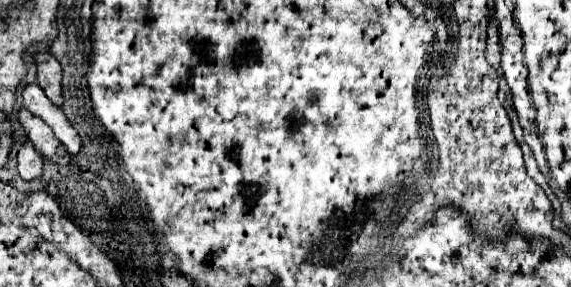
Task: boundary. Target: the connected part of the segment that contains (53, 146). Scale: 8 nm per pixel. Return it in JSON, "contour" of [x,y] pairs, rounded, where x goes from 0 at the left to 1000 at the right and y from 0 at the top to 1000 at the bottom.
{"contour":[[[47,380],[33,387],[33,429],[40,436],[47,484],[58,498],[58,512],[86,561],[100,561],[103,575],[121,568],[121,533],[117,519],[93,477],[93,456],[86,436],[79,436],[68,408],[54,401]]]}

